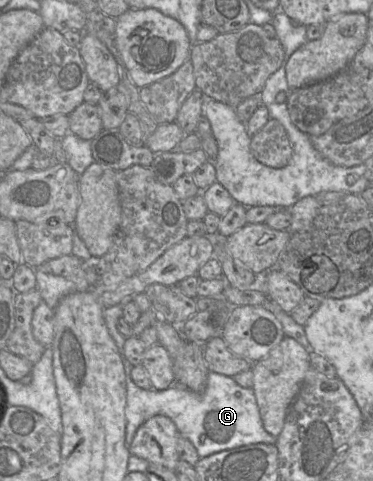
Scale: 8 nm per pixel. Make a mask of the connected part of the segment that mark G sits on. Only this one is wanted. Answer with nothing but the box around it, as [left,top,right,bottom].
[122,356,277,458]

